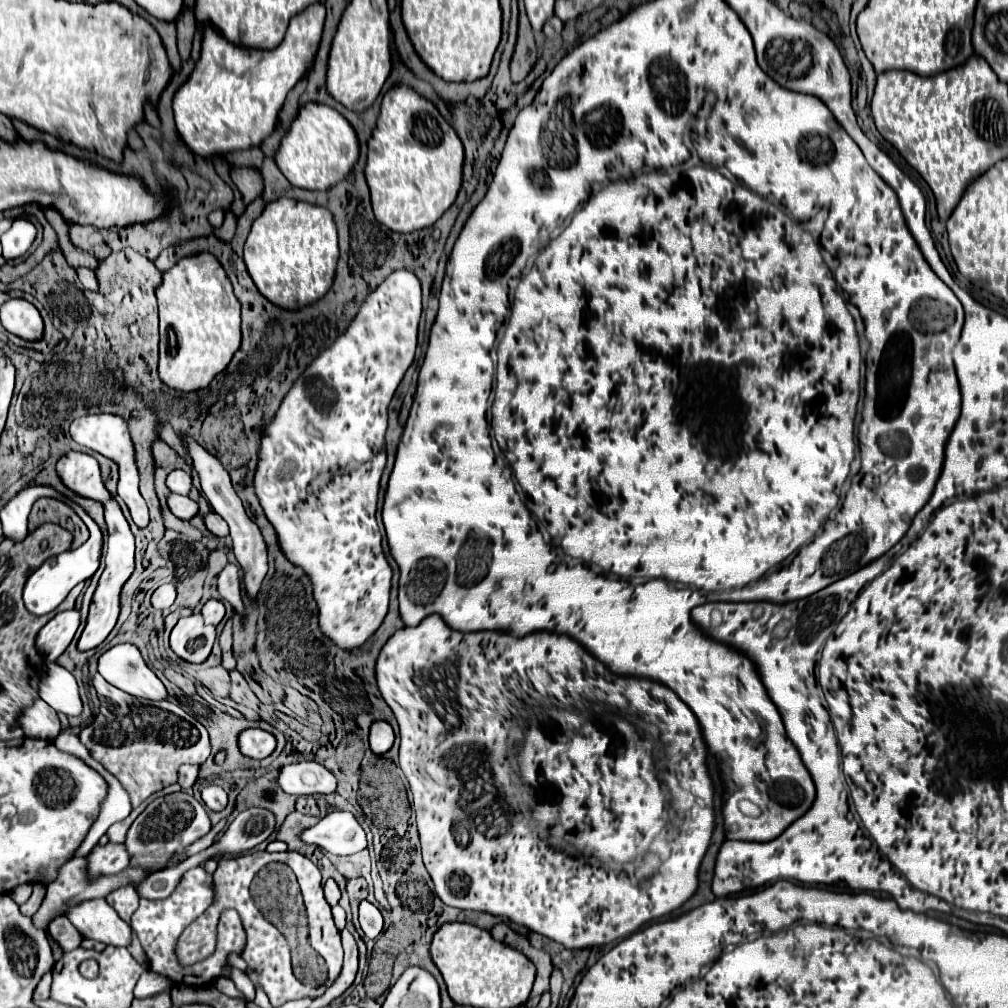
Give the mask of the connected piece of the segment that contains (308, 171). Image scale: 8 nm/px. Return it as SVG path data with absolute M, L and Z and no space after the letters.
M310 102L300 108L274 160L292 186L306 190L330 190L334 184L346 180L358 162L358 156L360 144L352 124L338 110Z

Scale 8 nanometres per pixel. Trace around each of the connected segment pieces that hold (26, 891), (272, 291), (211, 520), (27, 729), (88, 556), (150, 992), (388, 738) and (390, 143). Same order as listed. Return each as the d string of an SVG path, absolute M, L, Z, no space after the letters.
M31 883L24 884L24 886L16 886L16 888L10 892L10 898L12 898L16 904L24 904L24 902L30 898L32 890Z
M278 198L254 220L244 244L244 262L264 298L288 310L320 300L332 286L338 262L338 230L328 208Z
M208 512L202 516L204 526L214 534L214 536L228 536L228 524L216 514L216 512Z
M32 704L26 708L18 716L18 726L22 728L24 736L42 740L54 740L62 732L58 714L48 704Z
M82 508L82 520L84 520L84 524L86 524L88 530L90 530L90 538L88 538L82 546L78 546L78 548L74 548L74 550L70 550L70 552L62 552L62 554L58 554L58 556L48 558L48 560L28 578L28 582L26 582L26 586L24 586L24 604L26 604L28 612L32 612L34 616L44 616L44 614L54 612L54 610L66 600L68 592L70 592L78 582L88 580L88 578L98 570L98 564L100 564L100 550L102 550L102 532L100 532L98 524L86 514L84 508Z
M146 970L146 972L140 976L140 980L138 980L136 988L134 988L134 996L136 996L136 998L146 998L146 996L154 996L154 994L158 994L158 992L170 990L170 988L172 988L172 984L170 984L170 982L164 982L164 976Z
M374 722L370 728L370 750L374 754L384 754L394 744L394 732L388 722Z
M408 86L392 88L382 100L376 130L368 142L366 180L380 224L394 232L432 226L456 200L462 186L464 146L438 108Z

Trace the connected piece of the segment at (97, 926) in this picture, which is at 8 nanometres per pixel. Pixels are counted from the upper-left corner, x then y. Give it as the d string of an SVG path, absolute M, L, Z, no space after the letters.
M84 900L66 910L66 918L84 938L92 938L110 946L130 944L130 926L104 900Z

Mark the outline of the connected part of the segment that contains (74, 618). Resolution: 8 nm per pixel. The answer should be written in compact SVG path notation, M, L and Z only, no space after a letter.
M68 610L56 614L38 634L38 646L44 656L45 662L55 662L58 656L68 648L76 630L80 626L80 612Z

